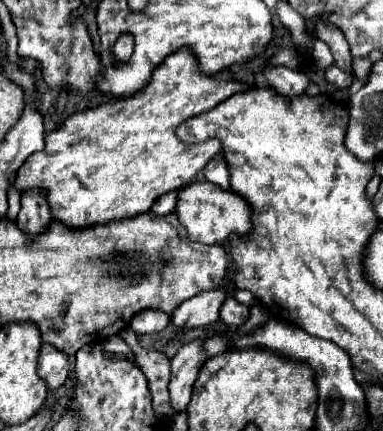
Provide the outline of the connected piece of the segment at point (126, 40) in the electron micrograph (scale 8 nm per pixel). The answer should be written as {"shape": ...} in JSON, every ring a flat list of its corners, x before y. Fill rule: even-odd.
{"shape":[[122,35,116,45,114,45,114,55,118,61,128,61,130,55,132,55,132,47,134,47,134,41,130,35]]}

